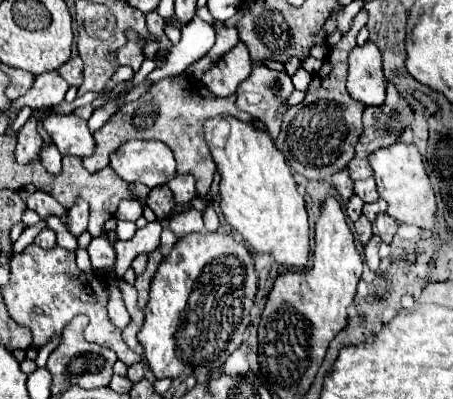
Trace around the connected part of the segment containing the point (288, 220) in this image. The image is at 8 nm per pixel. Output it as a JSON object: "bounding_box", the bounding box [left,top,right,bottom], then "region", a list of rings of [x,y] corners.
{"bounding_box":[205,116,309,270],"region":[[[233,116],[211,122],[205,138],[211,156],[221,172],[221,210],[227,224],[237,230],[245,244],[263,254],[271,254],[277,264],[289,270],[309,268],[309,216],[305,200],[297,192],[291,168],[285,164],[283,154],[275,148],[265,130],[253,128]]]}

